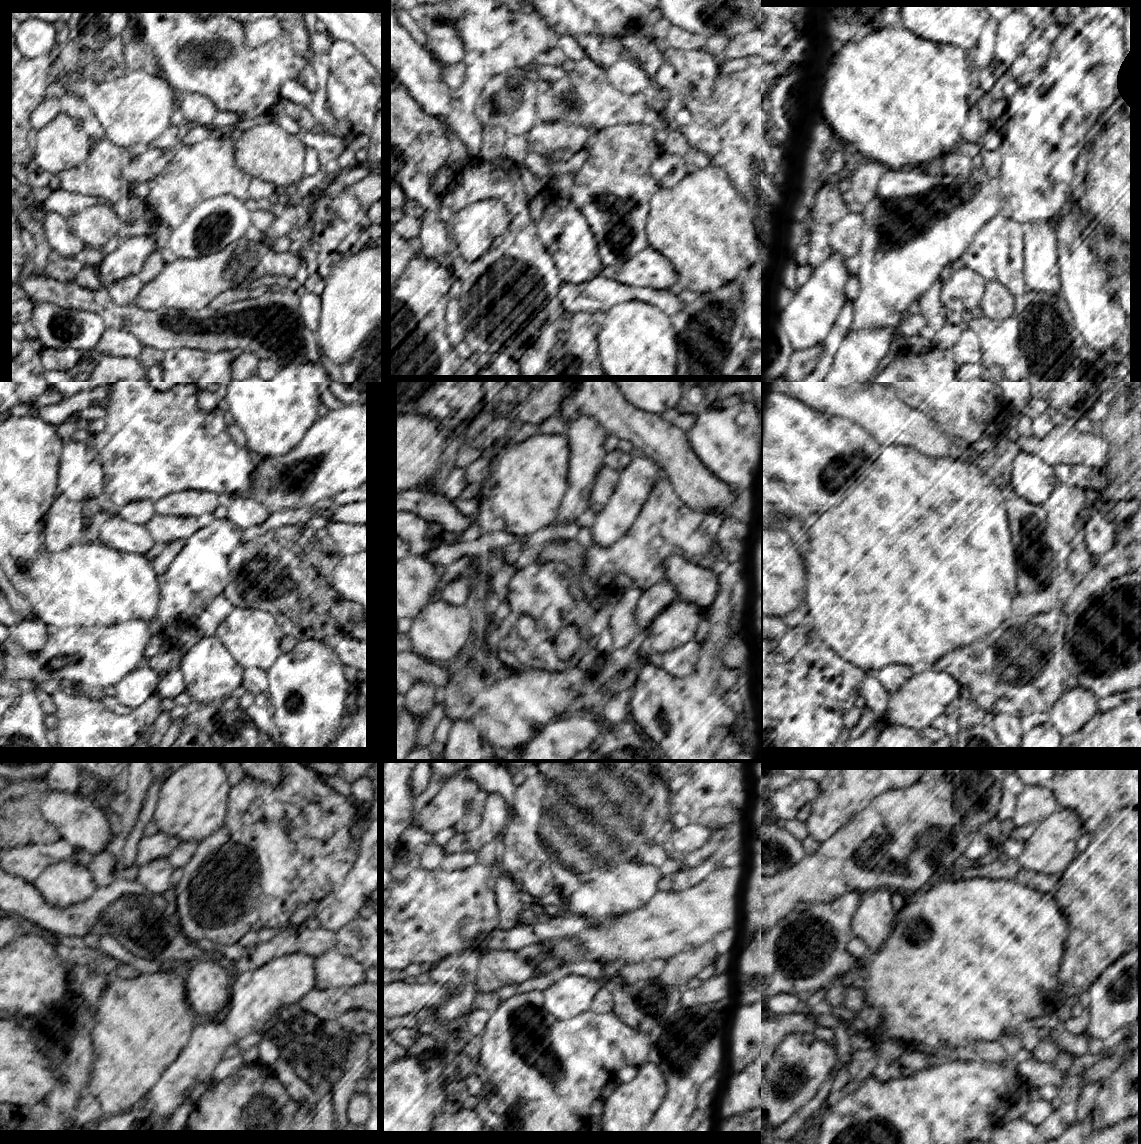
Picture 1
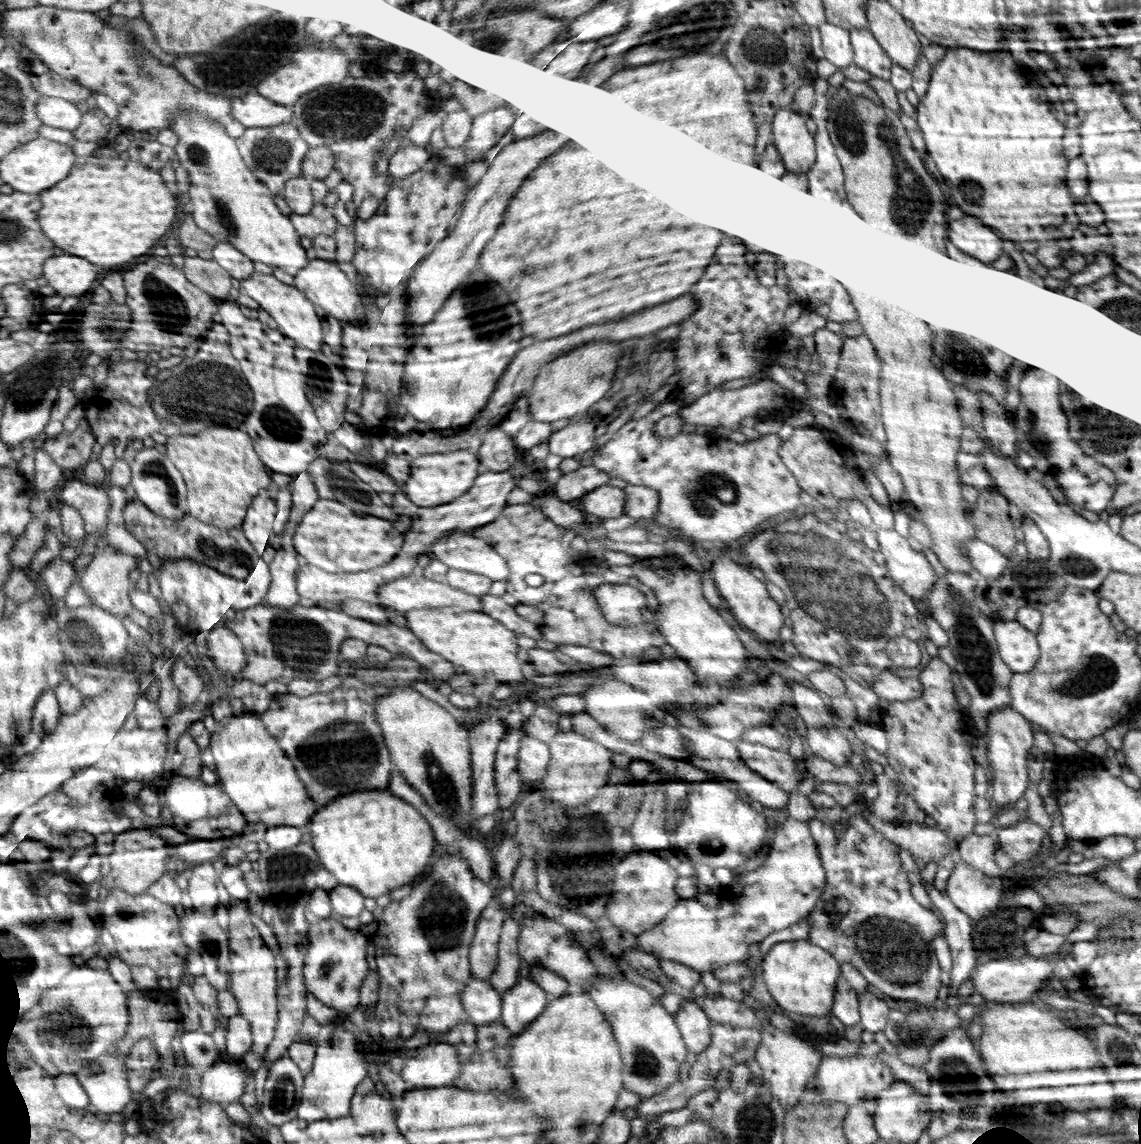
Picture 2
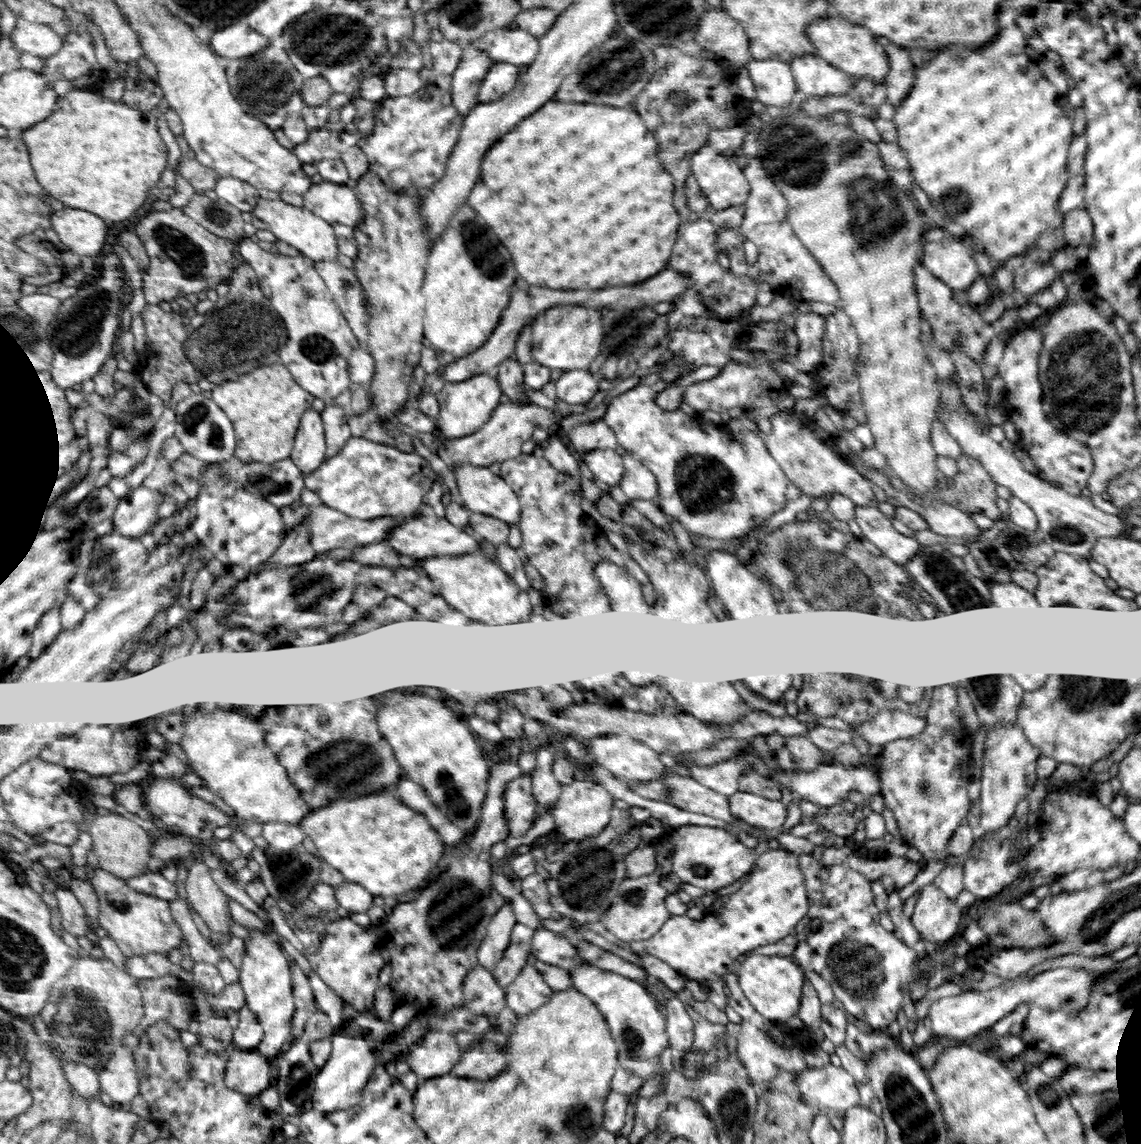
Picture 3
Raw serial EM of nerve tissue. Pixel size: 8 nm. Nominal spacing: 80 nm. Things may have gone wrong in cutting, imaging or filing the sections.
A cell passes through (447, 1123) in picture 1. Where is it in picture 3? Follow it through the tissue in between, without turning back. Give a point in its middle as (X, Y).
(1140, 776)

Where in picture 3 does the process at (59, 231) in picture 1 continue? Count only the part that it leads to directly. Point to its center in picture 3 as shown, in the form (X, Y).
(249, 1073)

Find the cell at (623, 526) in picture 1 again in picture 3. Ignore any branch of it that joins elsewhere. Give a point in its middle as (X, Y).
(482, 492)

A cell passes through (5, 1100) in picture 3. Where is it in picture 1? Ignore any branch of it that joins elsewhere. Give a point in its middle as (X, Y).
(34, 38)

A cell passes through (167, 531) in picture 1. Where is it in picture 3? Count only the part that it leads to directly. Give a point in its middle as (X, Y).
(508, 972)

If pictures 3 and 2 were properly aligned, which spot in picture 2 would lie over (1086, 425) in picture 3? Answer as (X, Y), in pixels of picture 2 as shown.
(1110, 451)

